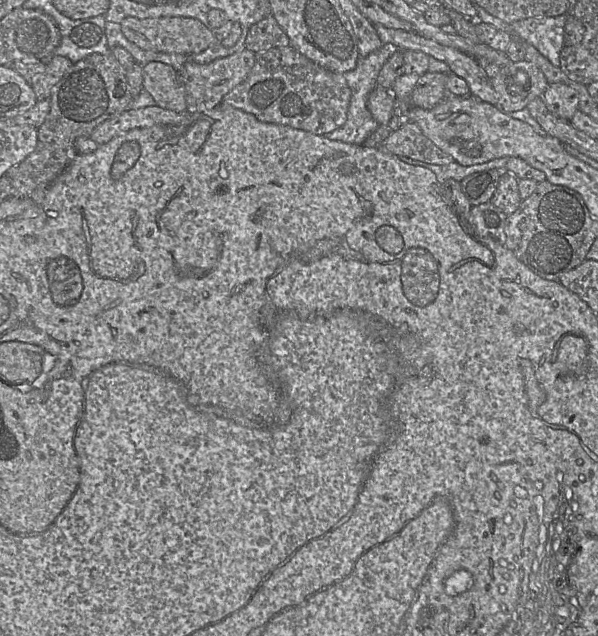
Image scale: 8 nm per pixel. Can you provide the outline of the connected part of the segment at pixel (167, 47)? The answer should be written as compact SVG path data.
M128 17L120 22L125 37L144 50L176 54L197 54L214 42L210 29L201 21L191 17L159 17L137 19Z

